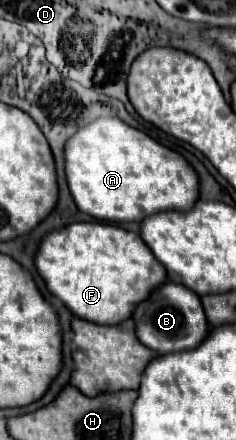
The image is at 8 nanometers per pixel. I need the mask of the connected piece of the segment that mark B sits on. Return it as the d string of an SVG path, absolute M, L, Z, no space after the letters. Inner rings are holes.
M166 283L164 287L158 287L150 295L150 299L142 301L134 311L134 321L138 339L158 355L194 349L206 339L210 331L210 325L206 323L206 315L202 311L200 297L184 285L176 283Z

